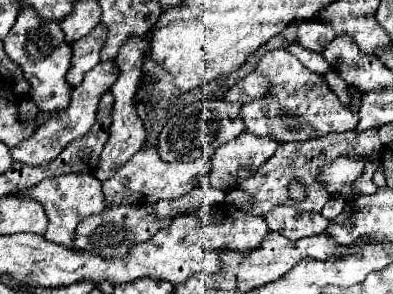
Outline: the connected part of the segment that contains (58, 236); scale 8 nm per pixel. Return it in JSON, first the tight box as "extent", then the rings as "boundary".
{"extent":[19,174,105,246],"boundary":[[[93,174],[55,176],[55,178],[49,178],[49,180],[43,180],[41,184],[37,184],[37,188],[31,188],[29,192],[19,192],[19,194],[29,194],[43,204],[47,218],[49,218],[45,238],[55,242],[55,244],[63,244],[63,246],[73,246],[71,244],[73,232],[75,232],[75,226],[81,222],[81,218],[97,214],[105,208],[101,182]]]}

